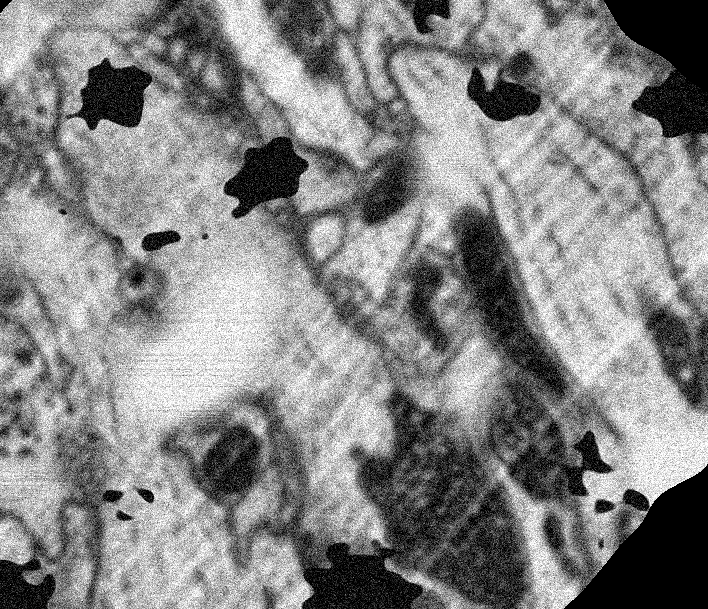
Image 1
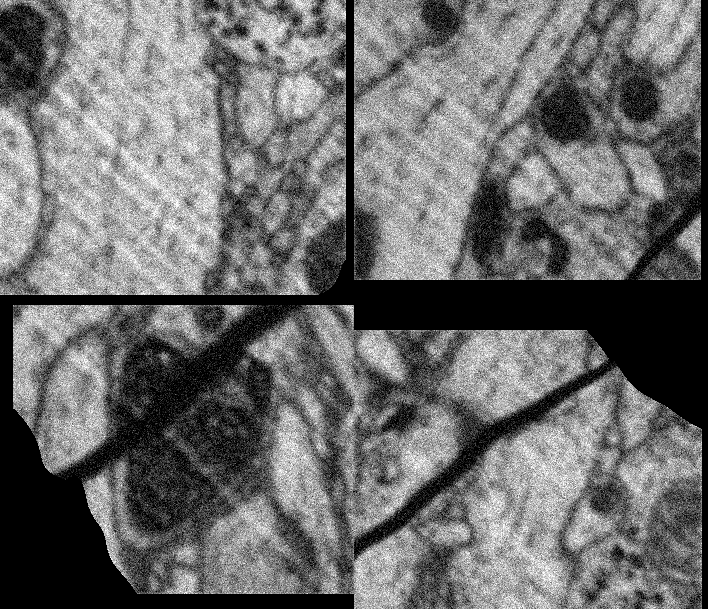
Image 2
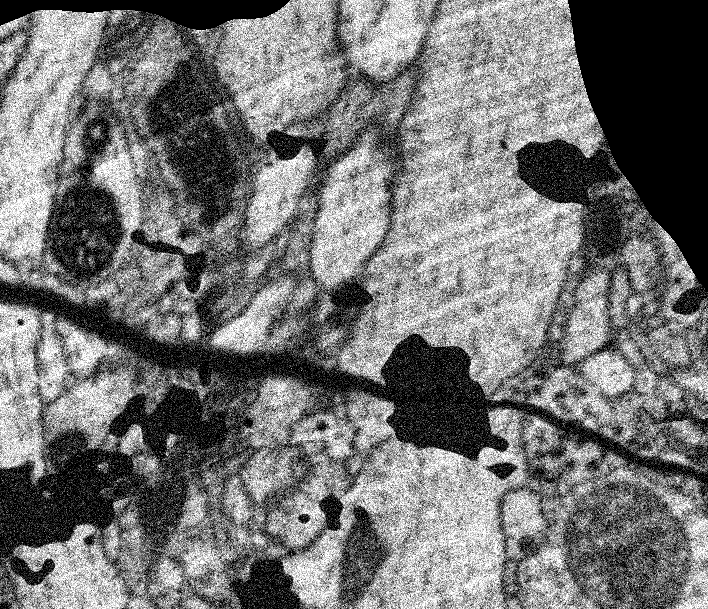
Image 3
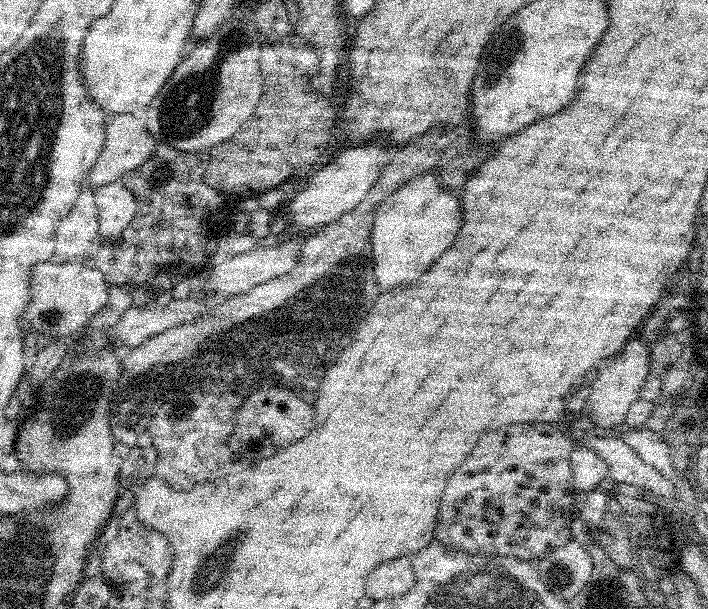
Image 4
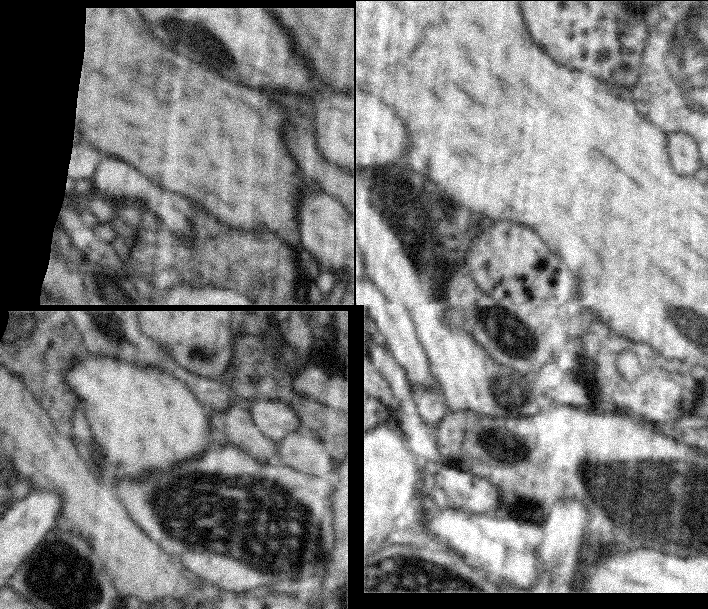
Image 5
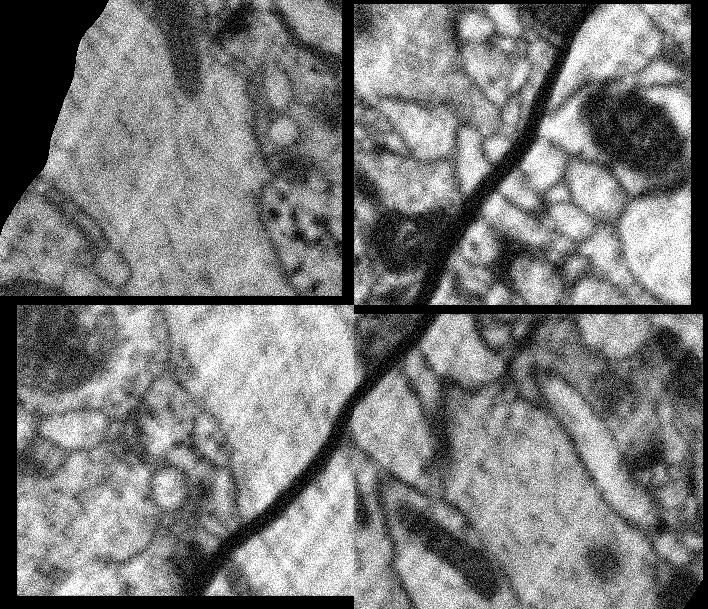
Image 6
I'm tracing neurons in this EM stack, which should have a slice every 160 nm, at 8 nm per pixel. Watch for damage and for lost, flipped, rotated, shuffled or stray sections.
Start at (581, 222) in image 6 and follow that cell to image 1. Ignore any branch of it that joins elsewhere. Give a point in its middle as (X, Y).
(435, 232)

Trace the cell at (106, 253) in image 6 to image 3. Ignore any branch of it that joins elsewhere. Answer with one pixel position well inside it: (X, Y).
(526, 527)

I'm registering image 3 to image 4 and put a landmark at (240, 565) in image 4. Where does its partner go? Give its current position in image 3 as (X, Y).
(374, 583)

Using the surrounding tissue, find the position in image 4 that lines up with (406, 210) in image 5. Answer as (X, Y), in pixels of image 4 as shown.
(318, 309)

